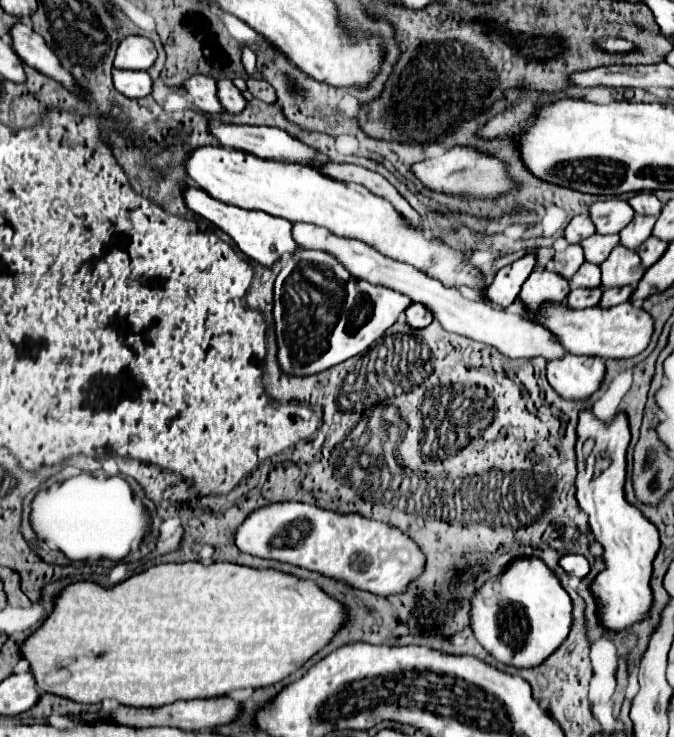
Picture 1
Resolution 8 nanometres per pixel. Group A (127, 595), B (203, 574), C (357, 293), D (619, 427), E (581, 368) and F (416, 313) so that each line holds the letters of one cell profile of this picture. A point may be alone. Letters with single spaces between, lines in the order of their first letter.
A B
C
D
E
F

